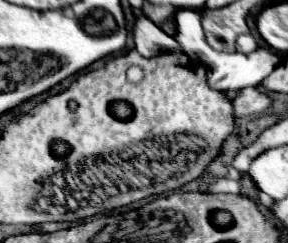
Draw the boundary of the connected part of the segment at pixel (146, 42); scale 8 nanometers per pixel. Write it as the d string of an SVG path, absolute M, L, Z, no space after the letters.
M139 16L135 22L135 48L141 56L157 56L161 52L181 52L181 46L155 26L147 16Z

